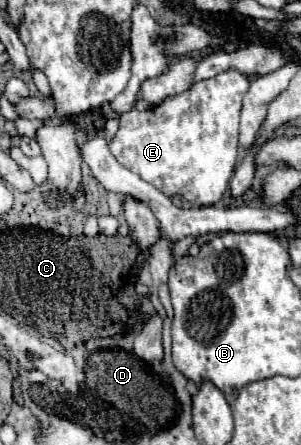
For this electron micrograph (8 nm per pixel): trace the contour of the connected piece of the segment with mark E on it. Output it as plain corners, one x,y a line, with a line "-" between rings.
231,68
211,80
193,84
189,90
181,92
179,96
171,96
171,100
163,100
163,104
157,104
155,108
147,108
145,112
133,108
119,118
119,130
111,140
111,154
119,164
135,172
145,182
153,184
163,194
179,194
197,206
213,206
221,200
235,170
241,102
247,88
249,80

